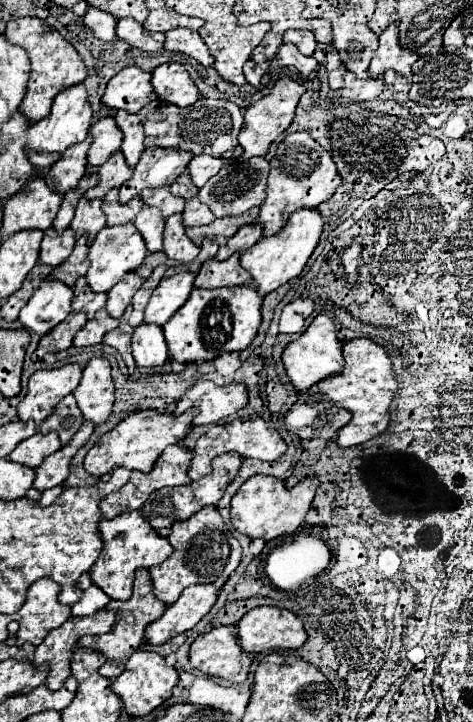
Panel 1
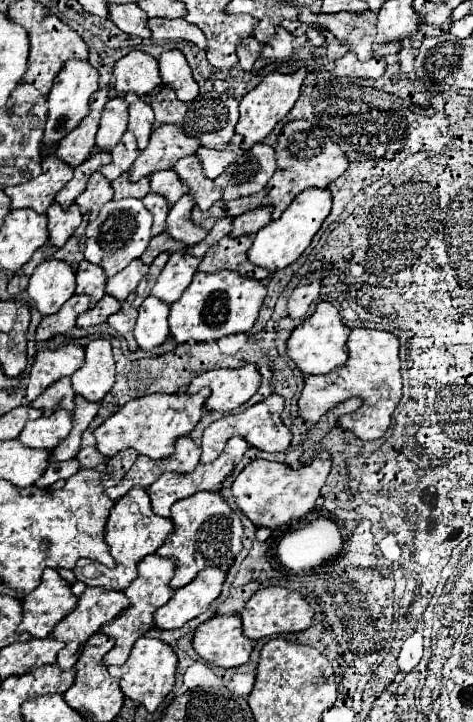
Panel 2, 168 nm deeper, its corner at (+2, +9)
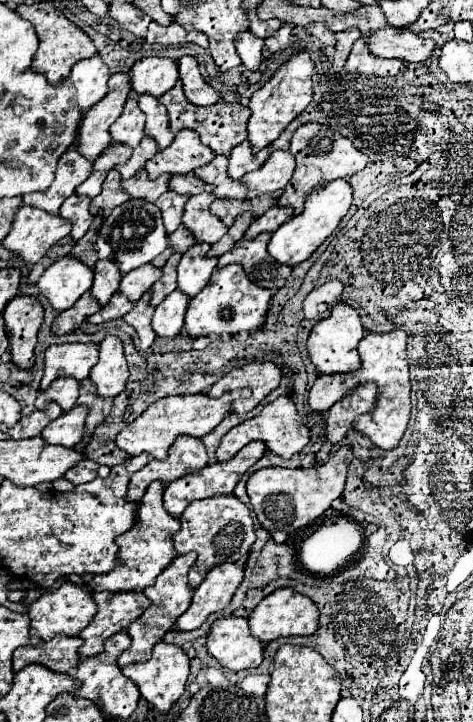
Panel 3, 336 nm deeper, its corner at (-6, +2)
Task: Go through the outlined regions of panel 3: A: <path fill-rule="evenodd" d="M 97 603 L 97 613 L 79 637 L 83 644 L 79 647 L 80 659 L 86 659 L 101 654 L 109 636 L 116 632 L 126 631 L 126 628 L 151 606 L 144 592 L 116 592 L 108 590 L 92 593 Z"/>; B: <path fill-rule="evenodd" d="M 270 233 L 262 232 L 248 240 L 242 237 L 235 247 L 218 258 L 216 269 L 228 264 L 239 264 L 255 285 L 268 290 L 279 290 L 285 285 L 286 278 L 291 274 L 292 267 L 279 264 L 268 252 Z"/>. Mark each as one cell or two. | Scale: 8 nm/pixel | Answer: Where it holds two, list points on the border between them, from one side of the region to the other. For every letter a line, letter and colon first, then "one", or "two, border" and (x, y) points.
A: one
B: one

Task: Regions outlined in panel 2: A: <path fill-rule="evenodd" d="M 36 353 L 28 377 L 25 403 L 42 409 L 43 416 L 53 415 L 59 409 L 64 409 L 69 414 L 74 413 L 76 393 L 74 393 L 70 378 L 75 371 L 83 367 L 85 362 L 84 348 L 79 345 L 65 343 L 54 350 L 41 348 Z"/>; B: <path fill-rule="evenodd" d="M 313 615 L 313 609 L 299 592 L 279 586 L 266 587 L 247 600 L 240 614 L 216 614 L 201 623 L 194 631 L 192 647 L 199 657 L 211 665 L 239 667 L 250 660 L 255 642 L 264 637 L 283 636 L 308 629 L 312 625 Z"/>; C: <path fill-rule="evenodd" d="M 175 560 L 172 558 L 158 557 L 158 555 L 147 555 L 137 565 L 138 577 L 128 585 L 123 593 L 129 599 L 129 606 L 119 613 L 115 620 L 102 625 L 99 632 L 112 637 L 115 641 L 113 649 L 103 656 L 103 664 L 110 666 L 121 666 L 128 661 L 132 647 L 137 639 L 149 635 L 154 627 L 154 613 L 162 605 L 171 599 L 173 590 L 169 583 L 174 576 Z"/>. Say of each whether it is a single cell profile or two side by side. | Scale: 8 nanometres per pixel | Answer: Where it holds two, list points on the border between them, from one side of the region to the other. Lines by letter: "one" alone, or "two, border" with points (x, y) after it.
A: two, border (70, 377), (62, 376), (55, 380), (31, 403)
B: two, border (240, 614), (241, 630), (254, 642)
C: one

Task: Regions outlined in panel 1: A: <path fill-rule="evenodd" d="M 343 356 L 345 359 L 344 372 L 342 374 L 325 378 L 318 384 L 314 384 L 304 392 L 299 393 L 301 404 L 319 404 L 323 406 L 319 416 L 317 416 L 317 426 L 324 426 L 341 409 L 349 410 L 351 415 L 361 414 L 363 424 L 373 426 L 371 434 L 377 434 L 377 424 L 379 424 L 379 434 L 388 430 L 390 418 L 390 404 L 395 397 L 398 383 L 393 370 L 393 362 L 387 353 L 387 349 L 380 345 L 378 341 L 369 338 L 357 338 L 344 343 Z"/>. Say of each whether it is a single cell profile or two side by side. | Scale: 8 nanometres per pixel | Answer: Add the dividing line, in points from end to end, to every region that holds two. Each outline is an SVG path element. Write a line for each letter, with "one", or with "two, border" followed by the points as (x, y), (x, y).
A: one

